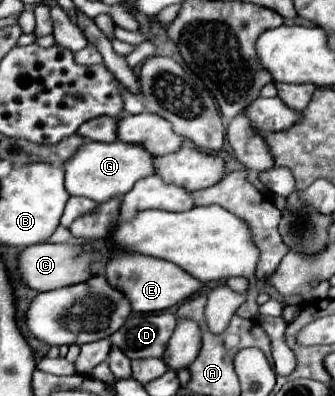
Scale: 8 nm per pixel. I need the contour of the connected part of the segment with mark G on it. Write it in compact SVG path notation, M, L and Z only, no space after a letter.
M87 141L71 161L65 163L65 189L71 195L89 197L105 203L113 197L123 197L139 179L155 173L155 157L139 143L97 143Z

